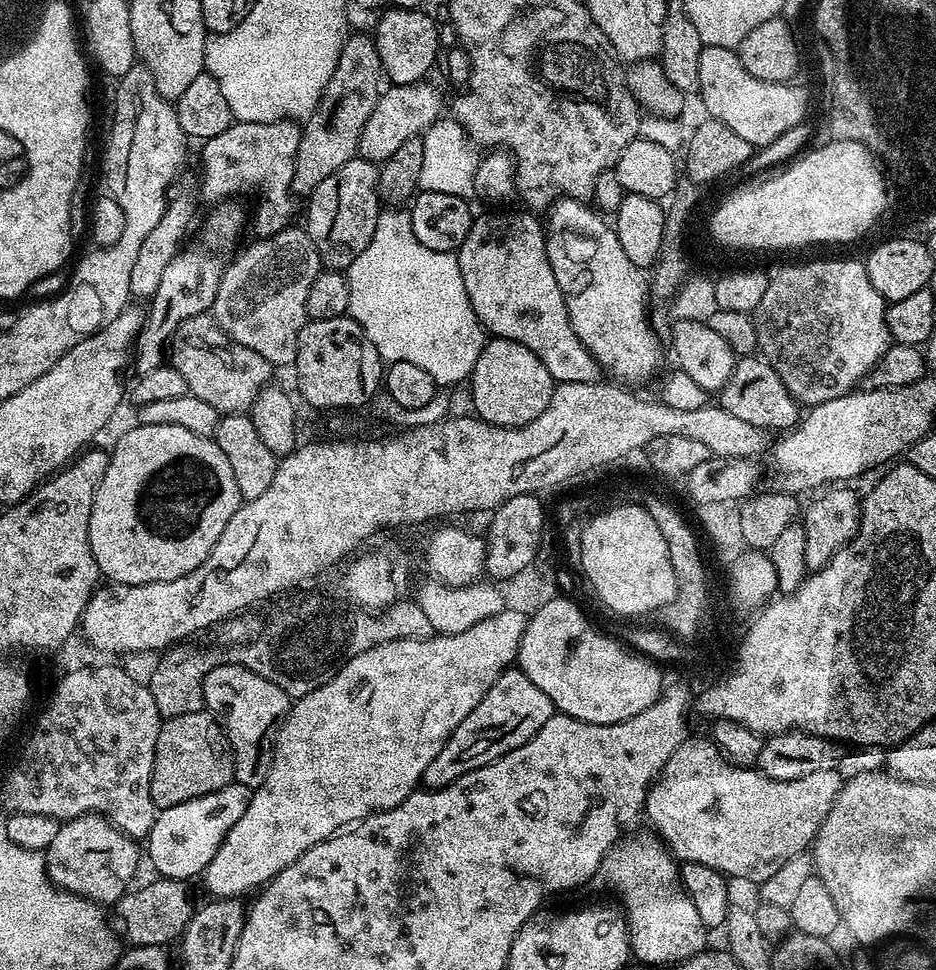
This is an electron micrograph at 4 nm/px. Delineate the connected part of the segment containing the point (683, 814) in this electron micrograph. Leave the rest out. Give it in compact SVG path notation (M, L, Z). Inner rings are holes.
M710 738L682 741L670 754L666 766L648 788L643 815L648 815L657 836L668 845L669 852L684 864L701 864L723 872L725 877L750 878L761 884L775 874L794 854L805 851L816 834L834 798L840 793L842 776L835 767L814 770L796 780L779 780L762 774L755 766L737 764L720 751Z

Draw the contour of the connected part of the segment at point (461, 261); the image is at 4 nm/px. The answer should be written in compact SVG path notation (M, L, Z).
M528 210L524 212L488 212L485 216L477 215L470 226L470 234L466 234L466 238L462 242L462 246L455 253L456 261L460 267L462 274L462 286L466 286L466 294L470 298L470 306L474 306L474 314L480 320L480 325L485 333L491 334L493 337L502 340L513 340L522 346L526 346L526 350L530 350L530 354L534 354L534 358L538 358L538 362L542 362L542 366L546 366L546 370L550 370L552 379L562 383L570 382L590 382L597 383L601 379L602 369L600 363L586 350L586 346L582 346L582 342L578 338L578 334L574 334L574 330L570 326L570 318L566 310L566 302L562 298L562 290L558 286L558 278L554 278L554 270L550 270L550 258L546 254L546 228L543 223L540 224L535 220L533 213Z

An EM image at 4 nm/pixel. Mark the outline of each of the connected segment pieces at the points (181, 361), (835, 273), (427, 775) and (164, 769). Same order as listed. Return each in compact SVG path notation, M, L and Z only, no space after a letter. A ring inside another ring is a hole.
M208 314L186 318L186 322L178 326L170 345L170 363L186 378L188 391L210 402L221 414L247 413L254 398L269 387L271 380L268 379L274 372L273 365L268 364L262 354L254 354L254 350L231 340Z
M863 259L808 260L805 264L788 264L776 273L773 271L754 319L759 355L768 361L778 378L782 378L782 386L790 390L801 406L830 402L830 398L853 391L894 343L886 326L886 301L874 290Z
M513 666L500 673L496 683L490 686L490 690L458 722L458 726L450 734L450 738L438 750L438 758L430 762L424 771L422 781L425 789L441 788L466 774L470 770L478 770L490 762L494 762L502 754L522 746L553 716L552 700L526 678L526 674L519 667Z
M205 710L170 716L161 723L150 778L150 798L157 809L190 802L190 798L218 790L233 780L232 748L228 745L228 735L223 724L211 712Z

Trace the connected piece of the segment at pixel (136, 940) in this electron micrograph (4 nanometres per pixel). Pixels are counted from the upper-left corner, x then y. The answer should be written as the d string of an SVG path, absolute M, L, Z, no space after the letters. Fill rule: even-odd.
M155 879L142 885L140 889L137 887L125 892L114 905L114 911L120 915L119 931L129 945L171 945L171 940L173 943L184 933L184 927L192 917L194 903L192 904L192 896L188 893L189 885L183 880Z

